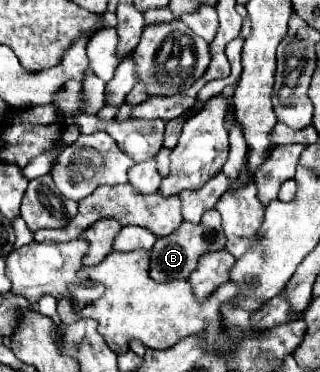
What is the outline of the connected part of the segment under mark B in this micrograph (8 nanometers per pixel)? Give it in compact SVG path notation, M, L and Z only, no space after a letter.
M211 209L203 215L201 223L193 225L193 223L181 223L181 227L177 231L173 231L171 235L157 239L155 247L151 249L151 277L155 281L173 281L173 279L187 279L191 275L191 271L197 267L197 261L211 251L223 251L225 249L225 235L223 235L223 227L221 227L221 215L217 209Z

